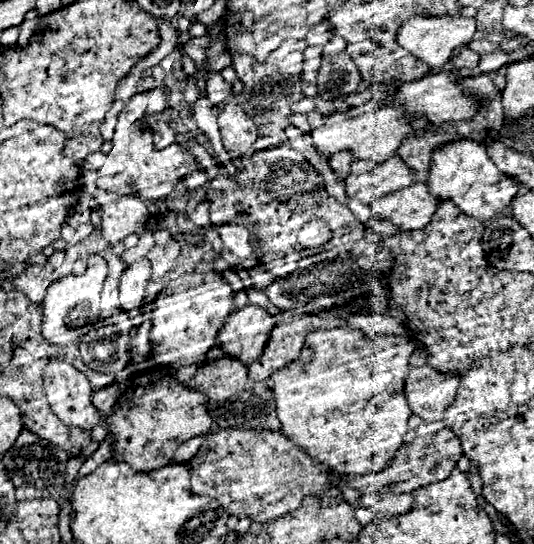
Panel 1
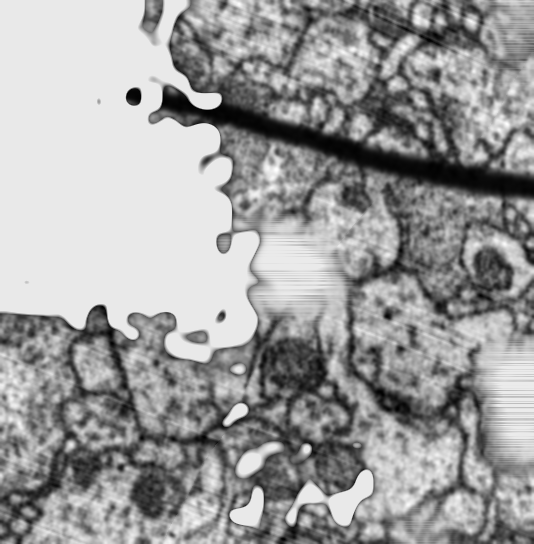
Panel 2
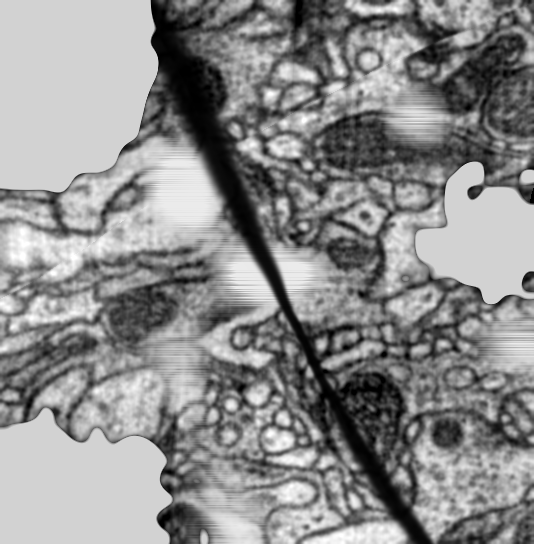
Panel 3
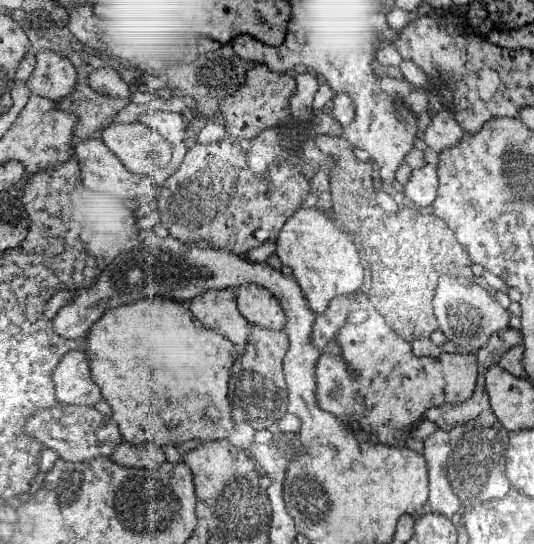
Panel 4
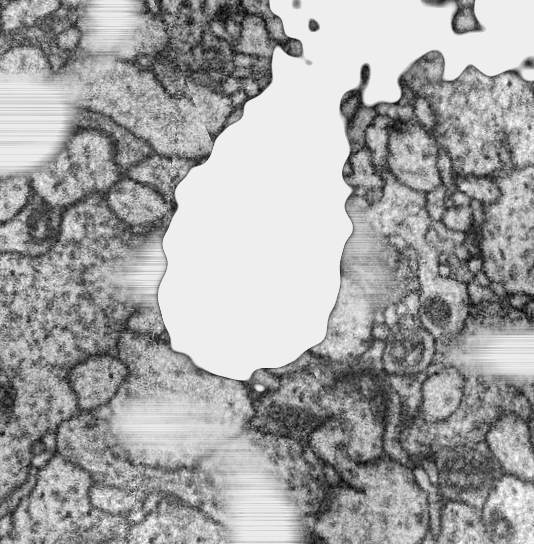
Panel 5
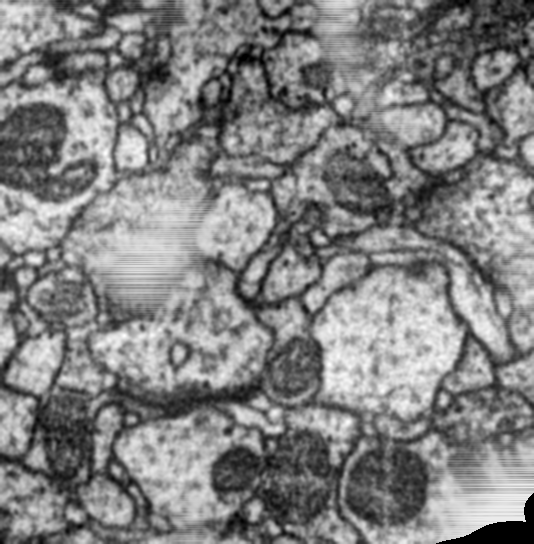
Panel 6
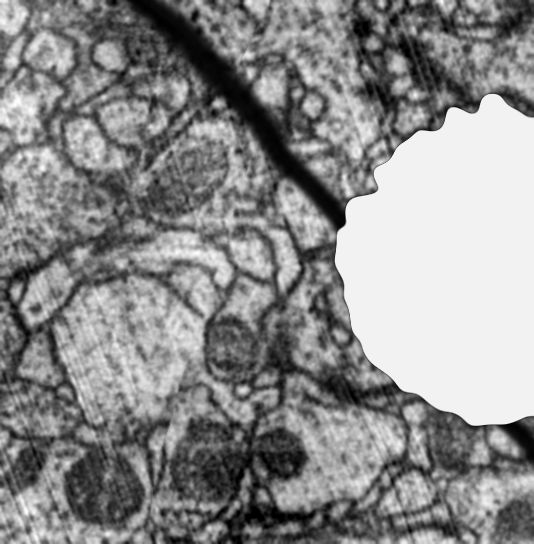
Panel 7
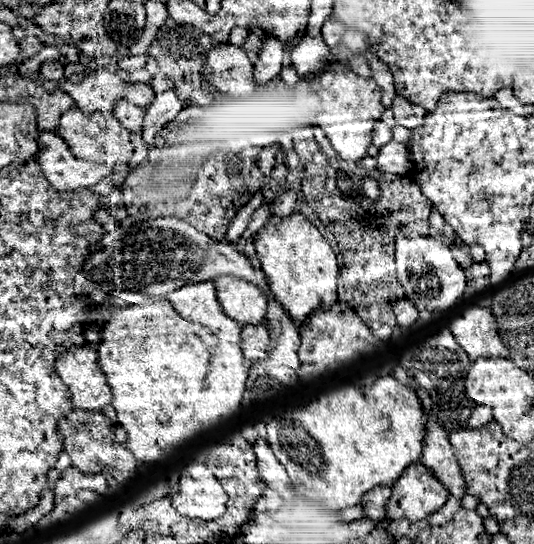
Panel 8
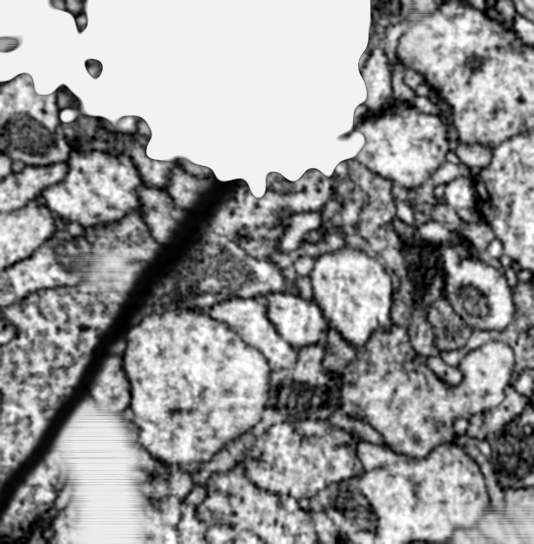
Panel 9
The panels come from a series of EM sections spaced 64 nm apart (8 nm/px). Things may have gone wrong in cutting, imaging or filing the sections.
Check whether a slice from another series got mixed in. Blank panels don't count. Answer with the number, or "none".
3

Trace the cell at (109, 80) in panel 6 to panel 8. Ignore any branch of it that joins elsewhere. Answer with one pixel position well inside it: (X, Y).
(411, 117)

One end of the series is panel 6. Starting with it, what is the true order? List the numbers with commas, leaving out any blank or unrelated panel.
6, 7, 4, 2, 8, 9, 1, 5

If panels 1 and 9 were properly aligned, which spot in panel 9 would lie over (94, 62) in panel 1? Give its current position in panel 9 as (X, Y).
(465, 77)

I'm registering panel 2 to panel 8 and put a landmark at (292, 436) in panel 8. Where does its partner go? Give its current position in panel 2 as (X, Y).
(341, 460)

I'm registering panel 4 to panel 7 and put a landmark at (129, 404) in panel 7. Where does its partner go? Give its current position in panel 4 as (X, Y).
(164, 419)

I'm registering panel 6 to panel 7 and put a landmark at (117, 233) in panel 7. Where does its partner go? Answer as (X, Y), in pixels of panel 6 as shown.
(409, 233)

